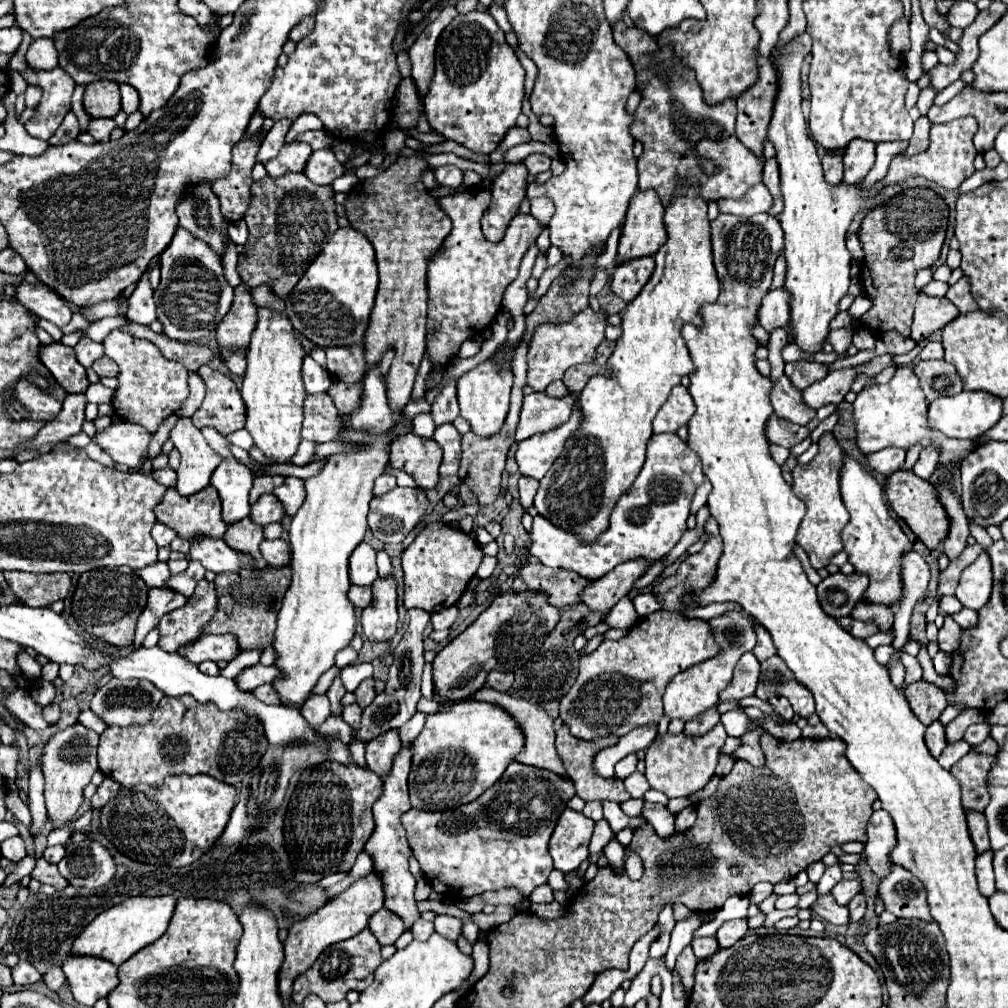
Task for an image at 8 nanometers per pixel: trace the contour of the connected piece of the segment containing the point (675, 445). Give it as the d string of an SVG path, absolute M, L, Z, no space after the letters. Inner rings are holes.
M652 434L648 442L646 462L638 478L634 480L632 488L616 502L608 530L594 544L580 546L580 540L574 534L552 526L542 516L534 516L530 554L550 568L574 570L580 576L592 580L602 578L604 572L610 572L614 566L640 556L648 558L652 564L658 558L666 556L688 530L686 518L690 514L690 504L694 492L702 482L702 464L698 456L690 452L688 444L678 438L678 434Z

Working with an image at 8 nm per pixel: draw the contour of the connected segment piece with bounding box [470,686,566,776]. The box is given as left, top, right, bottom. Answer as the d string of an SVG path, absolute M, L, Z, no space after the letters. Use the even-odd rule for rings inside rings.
M486 686L480 688L478 692L474 692L470 698L496 704L496 706L504 708L504 710L518 722L518 726L522 728L522 734L524 734L524 748L522 748L522 752L516 756L518 762L530 764L530 766L538 766L538 768L556 772L556 774L560 774L560 776L566 776L566 772L564 772L564 768L562 768L562 760L560 760L560 756L556 754L556 748L554 748L554 738L556 738L556 736L554 736L554 722L552 722L552 718L550 718L540 706L530 704L530 702L526 702L526 700L522 700L522 698L508 696L508 694L504 694L504 692L486 688Z

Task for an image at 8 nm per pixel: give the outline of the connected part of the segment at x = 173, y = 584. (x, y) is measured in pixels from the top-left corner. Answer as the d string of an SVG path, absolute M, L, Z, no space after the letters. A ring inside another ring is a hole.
M190 560L188 568L184 572L180 572L180 574L172 576L166 582L166 586L180 592L180 594L184 594L184 596L192 596L198 580L202 580L204 574L206 574L206 568L202 568L202 564L198 564L196 560Z

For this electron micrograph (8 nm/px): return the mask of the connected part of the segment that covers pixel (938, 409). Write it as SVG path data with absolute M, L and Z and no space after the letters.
M960 392L952 398L938 398L928 408L928 426L948 438L976 440L1002 418L1002 400L988 392Z

